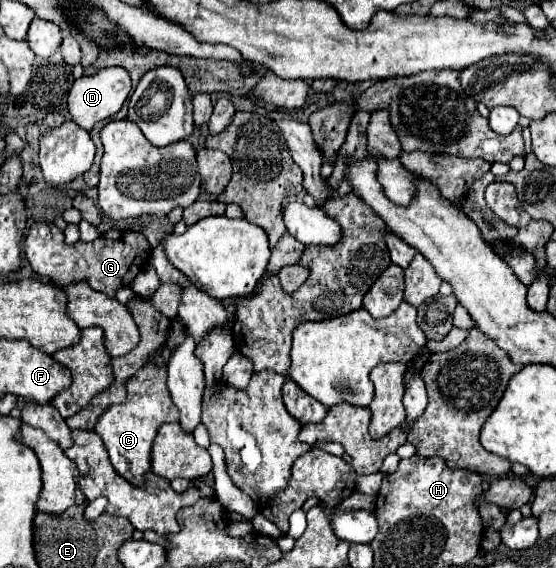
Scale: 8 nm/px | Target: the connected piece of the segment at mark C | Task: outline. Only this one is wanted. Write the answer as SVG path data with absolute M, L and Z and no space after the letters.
M143 365L135 375L125 381L127 401L121 405L111 405L97 421L95 433L103 439L109 459L115 471L129 483L141 487L145 485L145 473L151 471L151 447L161 425L179 421L179 411L173 407L173 399L167 389L167 371L155 369L153 365Z

